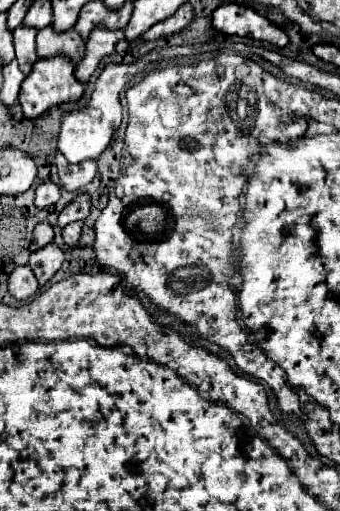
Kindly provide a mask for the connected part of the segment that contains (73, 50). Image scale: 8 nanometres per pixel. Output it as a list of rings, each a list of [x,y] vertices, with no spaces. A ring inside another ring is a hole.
[[[52,25],[44,27],[36,35],[36,51],[40,59],[54,57],[54,55],[66,55],[74,63],[78,63],[84,57],[86,41],[76,33],[76,29],[68,29],[64,33],[56,33]]]

